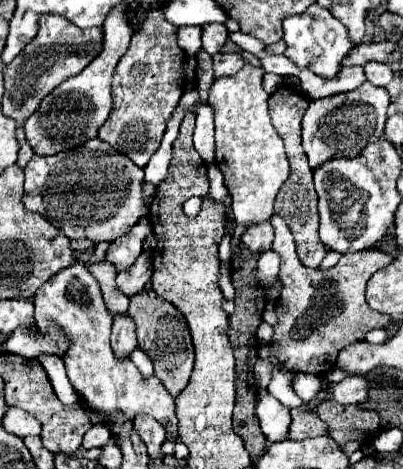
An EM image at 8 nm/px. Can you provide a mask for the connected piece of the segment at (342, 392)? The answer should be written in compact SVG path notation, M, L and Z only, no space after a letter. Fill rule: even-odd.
M351 375L331 389L333 399L341 405L359 405L367 399L367 381L361 375Z

